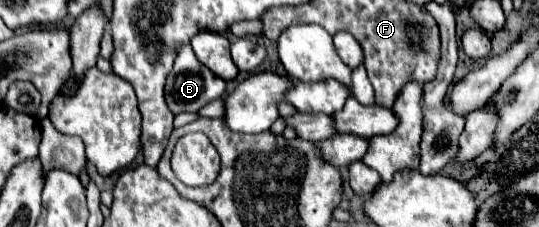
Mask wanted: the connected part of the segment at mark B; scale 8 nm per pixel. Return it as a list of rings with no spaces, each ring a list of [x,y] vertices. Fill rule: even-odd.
[[[181,46],[165,84],[165,100],[171,112],[197,112],[207,102],[221,98],[225,90],[225,80],[205,68],[195,58],[191,46]]]

